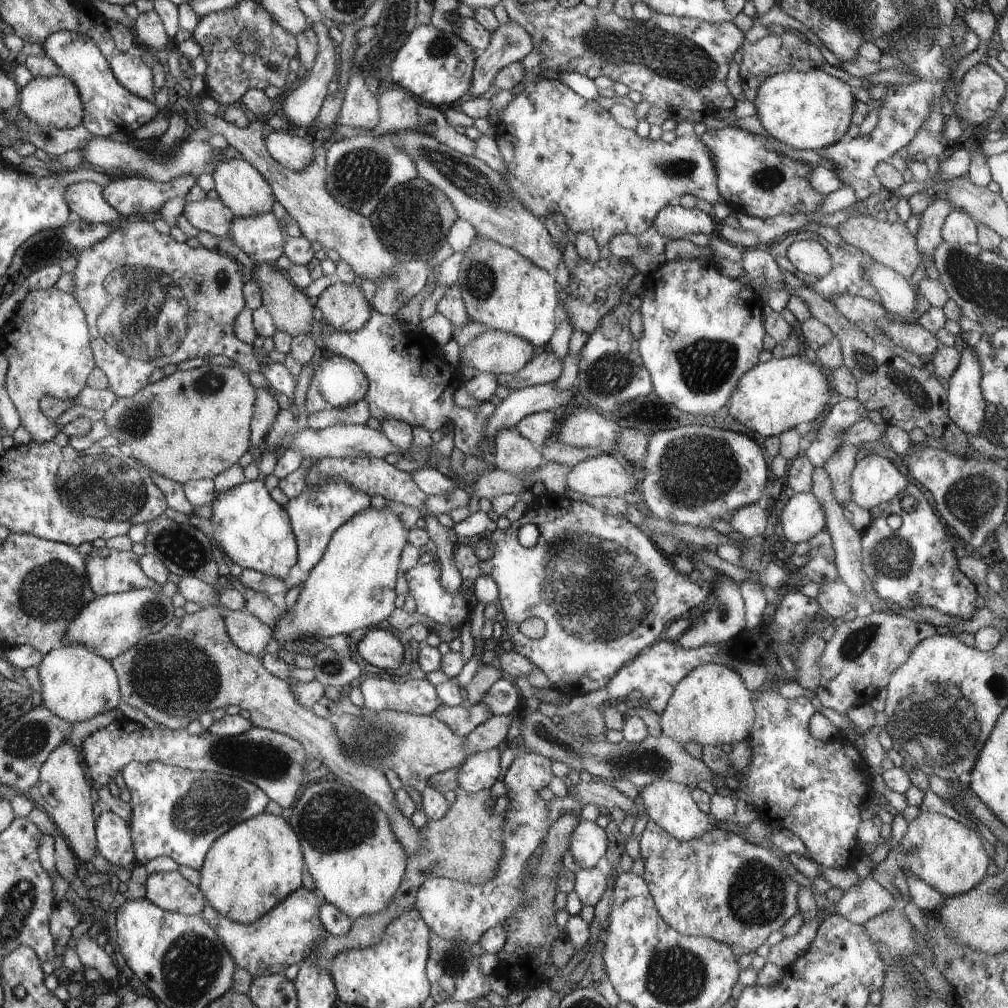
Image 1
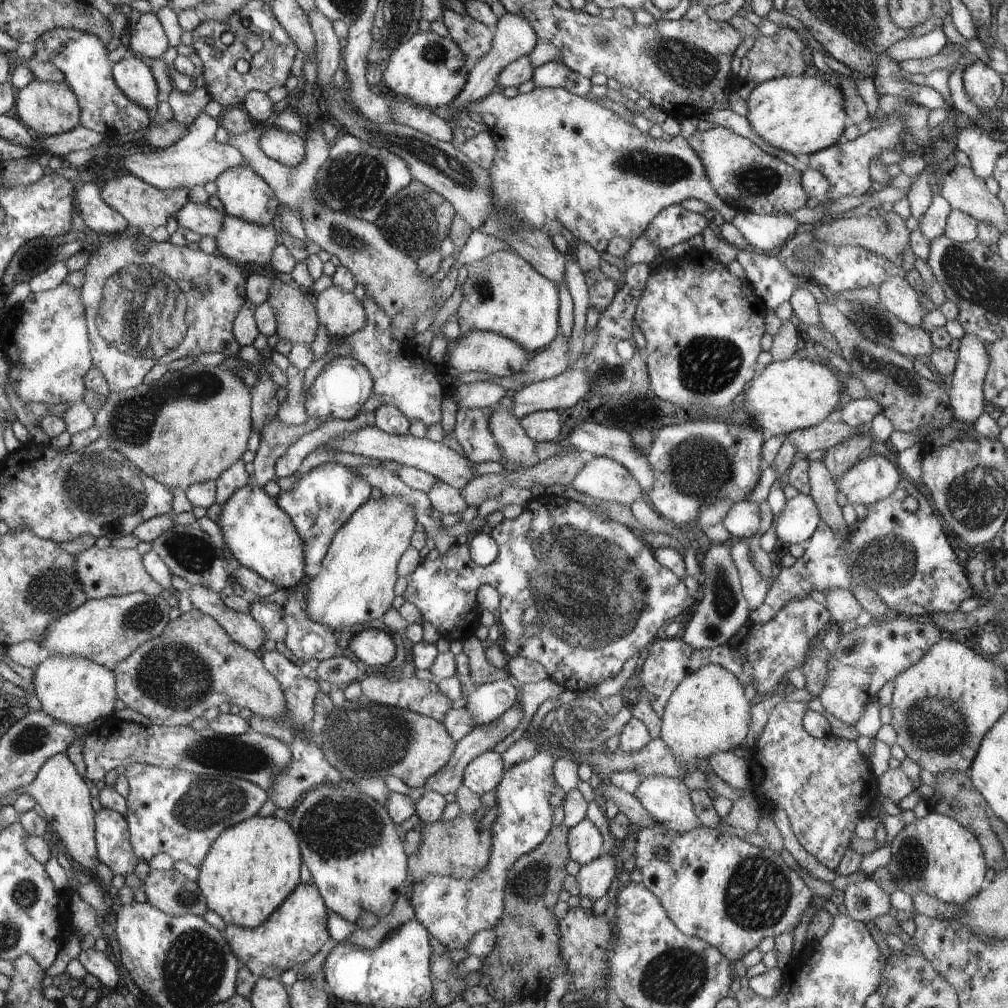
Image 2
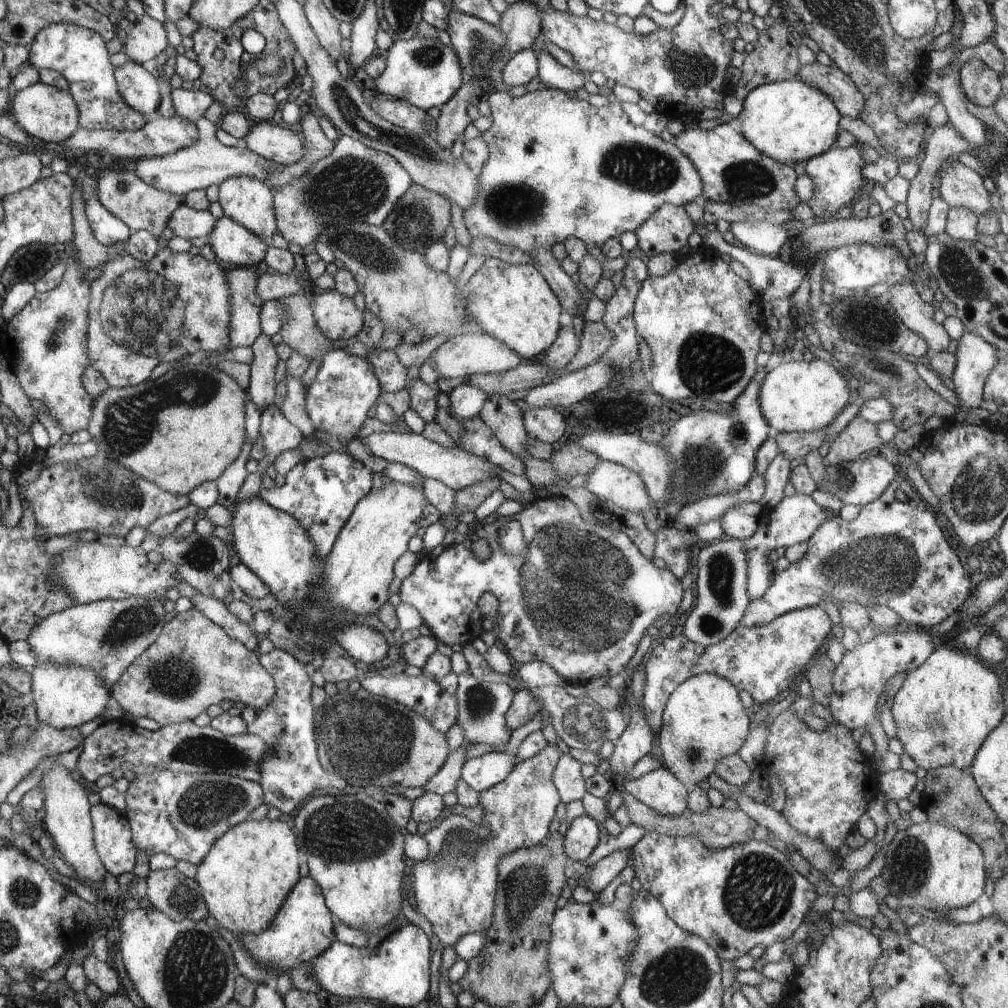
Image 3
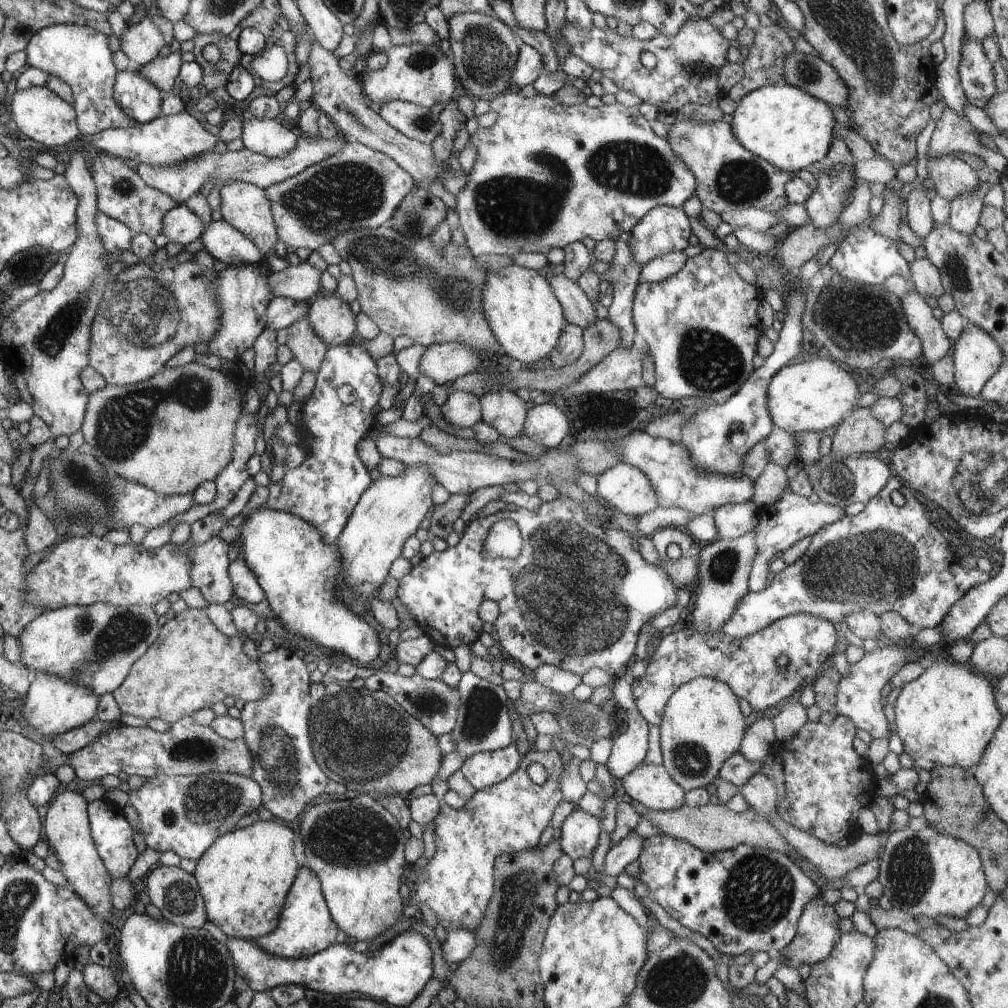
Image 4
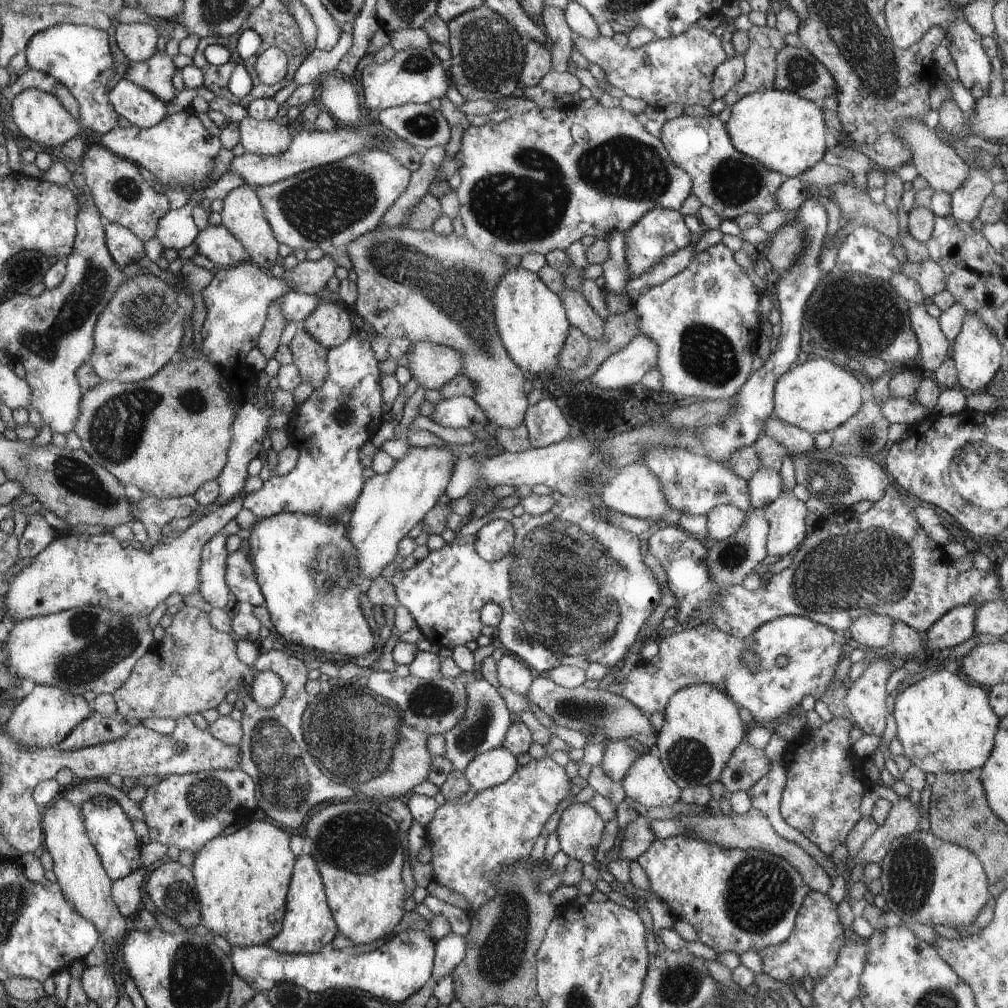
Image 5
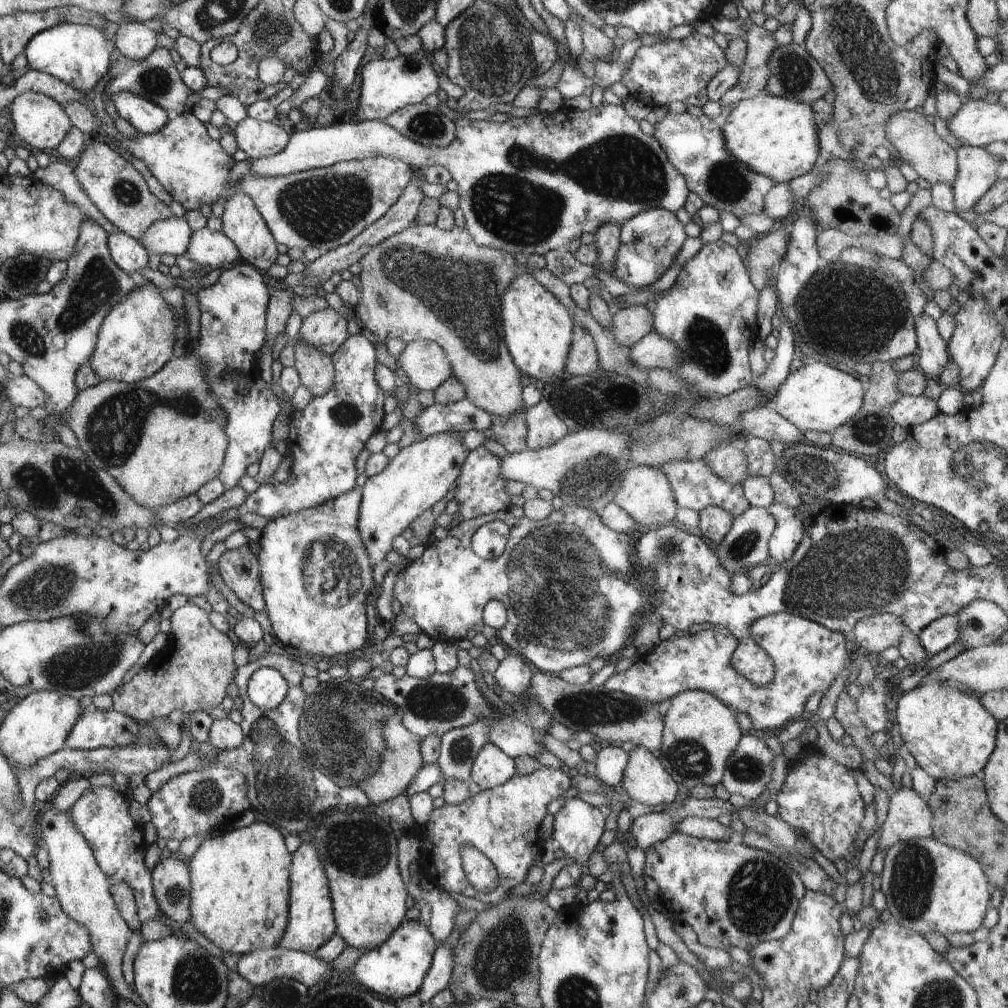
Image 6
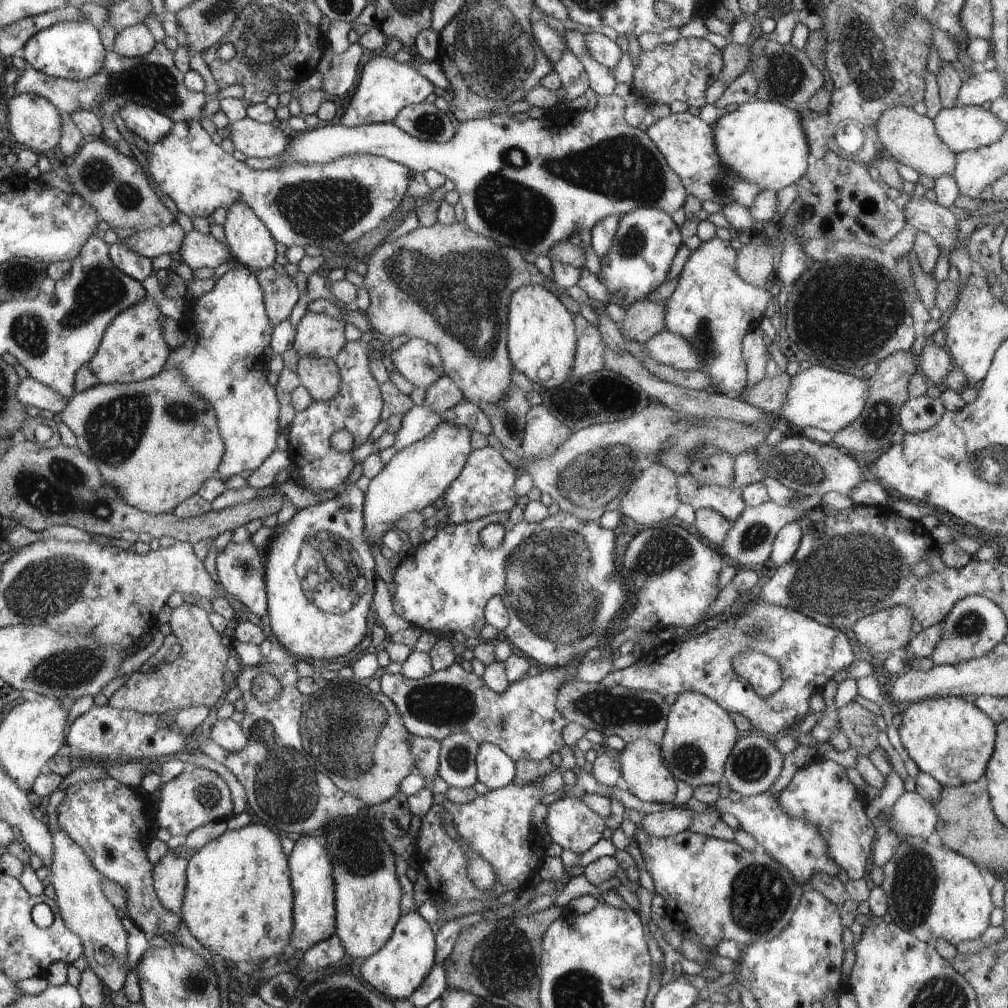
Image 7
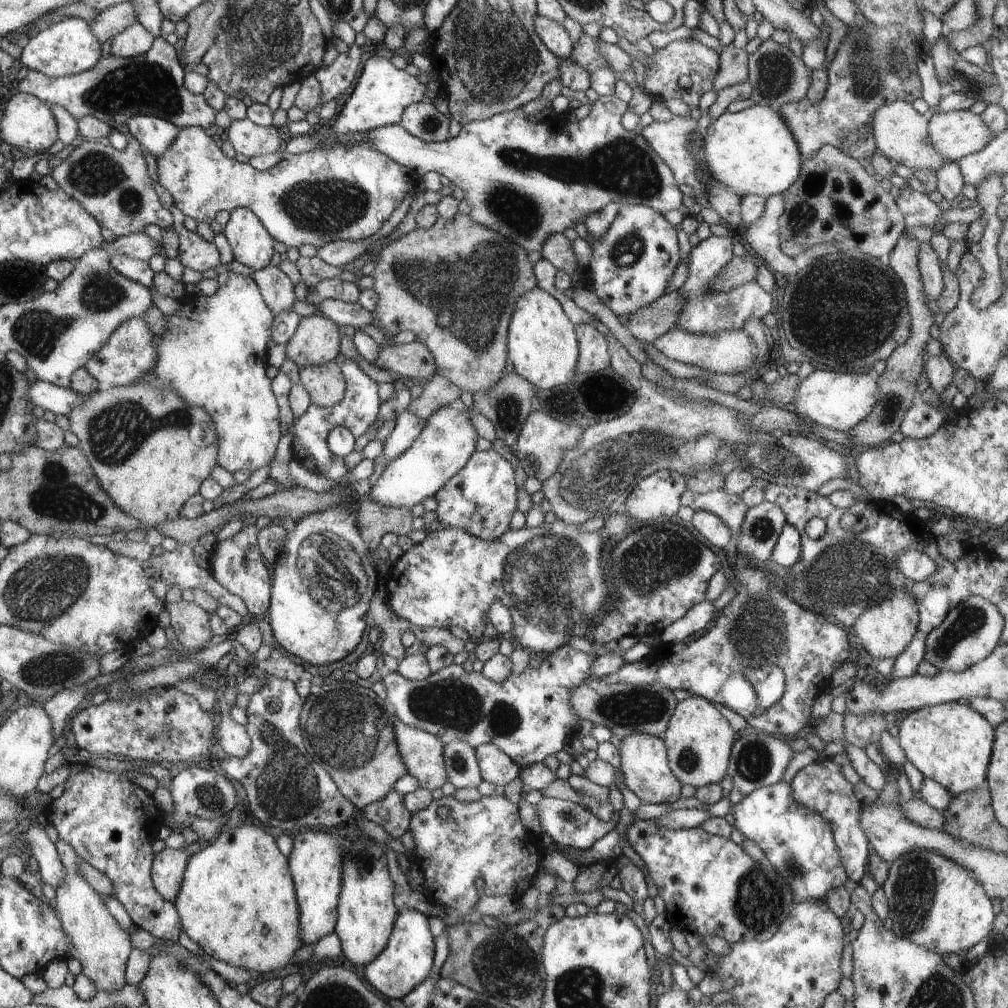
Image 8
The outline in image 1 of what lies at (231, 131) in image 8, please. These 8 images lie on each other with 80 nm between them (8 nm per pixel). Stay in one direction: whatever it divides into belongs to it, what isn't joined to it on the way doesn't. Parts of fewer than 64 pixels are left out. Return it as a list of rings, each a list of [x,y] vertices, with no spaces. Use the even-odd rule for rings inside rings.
[[[271,130],[265,145],[276,162],[295,171],[308,168],[315,158],[312,144],[304,140],[304,134],[294,136],[294,131]]]

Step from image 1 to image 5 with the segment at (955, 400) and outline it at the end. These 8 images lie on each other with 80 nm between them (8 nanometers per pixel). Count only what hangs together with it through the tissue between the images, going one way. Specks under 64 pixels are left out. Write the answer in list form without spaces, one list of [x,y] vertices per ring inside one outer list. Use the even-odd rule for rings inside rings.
[[[966,313],[960,332],[952,343],[952,360],[957,370],[958,387],[969,394],[979,393],[995,377],[1001,367],[1004,350],[996,333],[981,320],[978,313]]]

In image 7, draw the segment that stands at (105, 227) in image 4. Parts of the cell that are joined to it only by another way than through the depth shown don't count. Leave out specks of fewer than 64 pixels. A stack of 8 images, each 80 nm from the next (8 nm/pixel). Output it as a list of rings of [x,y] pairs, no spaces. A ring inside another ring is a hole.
[[[120,237],[115,244],[110,245],[111,261],[133,279],[138,282],[144,282],[154,270],[153,262],[149,258],[127,249],[121,242]]]

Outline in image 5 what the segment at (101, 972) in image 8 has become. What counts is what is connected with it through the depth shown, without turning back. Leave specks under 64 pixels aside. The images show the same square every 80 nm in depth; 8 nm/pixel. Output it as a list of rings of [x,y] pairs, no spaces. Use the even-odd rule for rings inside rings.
[[[58,796],[46,808],[42,818],[43,844],[53,860],[56,880],[63,890],[68,902],[75,907],[82,917],[92,921],[106,945],[112,942],[123,942],[130,930],[130,922],[120,914],[111,895],[113,879],[107,874],[102,858],[94,844],[90,844],[86,834],[86,824],[82,814],[82,806],[74,805],[63,796]]]

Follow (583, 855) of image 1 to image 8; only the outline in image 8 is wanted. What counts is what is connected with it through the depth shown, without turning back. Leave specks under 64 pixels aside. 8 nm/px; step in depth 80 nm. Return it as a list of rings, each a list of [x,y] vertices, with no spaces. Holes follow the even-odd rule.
[[[543,797],[537,804],[538,820],[546,833],[558,846],[573,848],[581,851],[590,848],[606,833],[615,827],[615,821],[603,822],[592,811],[579,803],[565,801],[554,797]]]

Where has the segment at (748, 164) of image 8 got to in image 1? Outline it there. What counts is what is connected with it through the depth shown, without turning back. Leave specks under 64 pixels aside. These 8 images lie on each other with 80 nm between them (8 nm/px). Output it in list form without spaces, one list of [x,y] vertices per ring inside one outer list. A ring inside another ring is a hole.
[[[814,66],[809,71],[789,70],[767,78],[759,86],[753,103],[762,128],[774,140],[784,142],[786,146],[789,144],[798,150],[810,148],[810,150],[819,152],[845,138],[848,127],[851,125],[853,106],[856,102],[854,94],[855,89],[850,85]]]

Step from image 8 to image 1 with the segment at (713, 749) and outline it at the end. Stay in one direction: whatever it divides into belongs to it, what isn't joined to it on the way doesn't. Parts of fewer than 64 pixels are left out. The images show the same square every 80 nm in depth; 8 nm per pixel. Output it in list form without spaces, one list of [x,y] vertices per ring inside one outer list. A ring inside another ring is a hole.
[[[706,663],[696,667],[673,688],[666,708],[659,714],[661,730],[682,746],[694,742],[700,746],[720,747],[746,741],[756,718],[754,694],[746,689],[740,674],[727,667]]]

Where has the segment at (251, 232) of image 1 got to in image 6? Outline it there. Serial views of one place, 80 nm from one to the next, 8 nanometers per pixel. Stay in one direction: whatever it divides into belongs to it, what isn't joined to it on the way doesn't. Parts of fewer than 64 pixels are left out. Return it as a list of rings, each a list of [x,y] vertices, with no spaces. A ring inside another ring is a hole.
[[[207,226],[192,233],[183,255],[201,267],[212,266],[213,269],[241,258],[238,249],[224,233],[211,231]]]

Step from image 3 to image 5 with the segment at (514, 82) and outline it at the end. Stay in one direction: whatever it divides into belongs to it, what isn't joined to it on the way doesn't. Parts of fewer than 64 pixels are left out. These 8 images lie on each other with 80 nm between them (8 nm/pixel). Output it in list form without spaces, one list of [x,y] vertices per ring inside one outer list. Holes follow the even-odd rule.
[[[539,40],[525,41],[524,66],[520,75],[521,88],[536,86],[551,70],[551,49]]]

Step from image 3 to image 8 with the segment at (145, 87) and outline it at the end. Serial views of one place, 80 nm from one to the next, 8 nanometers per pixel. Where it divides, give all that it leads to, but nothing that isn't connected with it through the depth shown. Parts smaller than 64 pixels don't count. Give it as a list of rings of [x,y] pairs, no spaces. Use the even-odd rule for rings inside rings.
[[[148,114],[135,115],[127,125],[130,134],[156,159],[166,153],[179,136],[180,128],[175,124]]]

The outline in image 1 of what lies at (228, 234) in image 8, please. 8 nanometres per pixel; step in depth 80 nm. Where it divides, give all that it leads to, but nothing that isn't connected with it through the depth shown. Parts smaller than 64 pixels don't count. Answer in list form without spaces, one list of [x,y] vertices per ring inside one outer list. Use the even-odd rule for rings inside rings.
[[[240,155],[216,164],[213,172],[212,178],[219,199],[231,210],[234,217],[255,217],[272,212],[276,200],[272,196],[273,190],[270,190],[270,183],[255,166],[242,159]]]

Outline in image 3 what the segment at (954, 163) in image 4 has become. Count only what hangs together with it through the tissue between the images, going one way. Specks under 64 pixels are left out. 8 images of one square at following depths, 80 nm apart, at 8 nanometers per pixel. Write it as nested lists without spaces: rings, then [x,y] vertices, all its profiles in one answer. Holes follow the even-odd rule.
[[[944,161],[939,168],[940,187],[937,188],[939,196],[942,197],[951,207],[954,205],[962,205],[972,209],[978,216],[986,211],[996,211],[990,205],[989,192],[984,187],[984,180],[973,169],[964,166],[960,162],[952,164]]]

